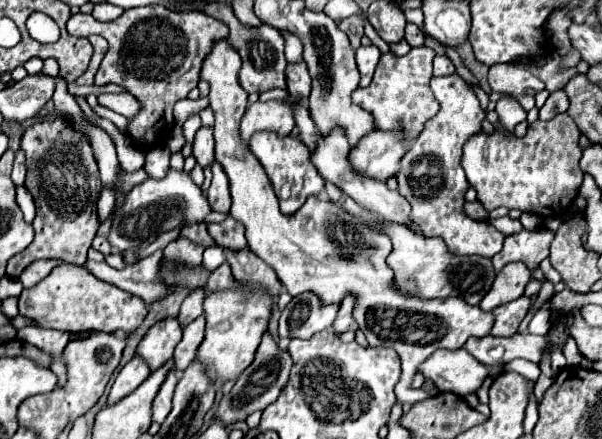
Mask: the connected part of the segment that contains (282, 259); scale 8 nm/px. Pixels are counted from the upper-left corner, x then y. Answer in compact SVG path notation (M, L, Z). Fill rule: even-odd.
M223 38L215 42L207 60L203 60L201 80L207 80L210 85L208 98L215 118L215 160L229 176L233 198L231 216L245 226L251 252L277 272L277 278L285 284L291 296L315 292L325 304L333 304L341 302L349 292L355 294L355 320L365 332L367 342L371 346L393 348L401 358L403 374L399 386L395 388L397 402L415 404L431 397L423 389L411 388L419 366L439 348L455 350L461 348L469 336L487 336L493 326L493 314L459 298L419 300L399 294L391 286L393 270L385 264L385 258L391 252L389 238L375 234L375 230L371 230L361 218L351 214L347 216L339 204L313 196L299 208L297 214L281 214L277 196L261 162L239 138L239 122L245 114L249 96L239 86L239 66L239 52L227 38Z

